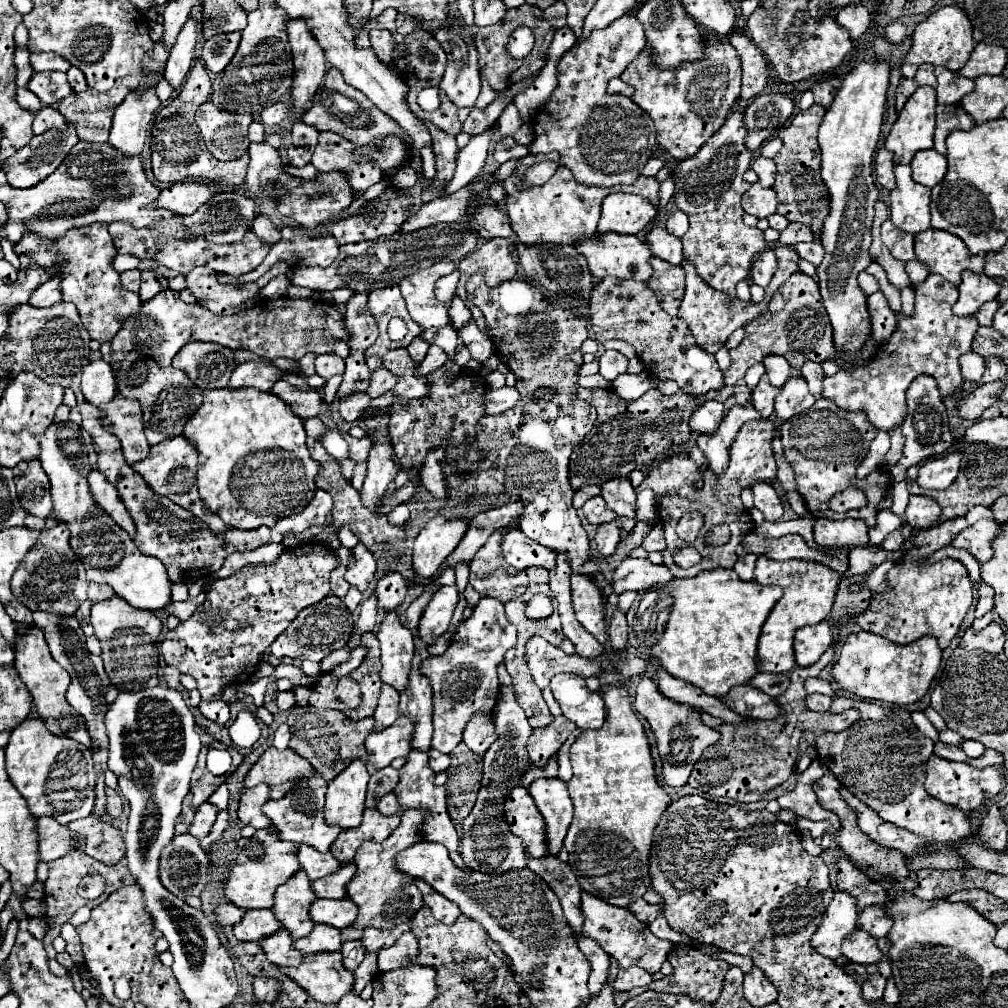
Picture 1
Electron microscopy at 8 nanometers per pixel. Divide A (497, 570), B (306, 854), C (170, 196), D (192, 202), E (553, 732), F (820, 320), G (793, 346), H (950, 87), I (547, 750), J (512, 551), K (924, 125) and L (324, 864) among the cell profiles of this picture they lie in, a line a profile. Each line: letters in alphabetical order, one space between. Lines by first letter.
A
B L
C D
E I
F G
H
J
K

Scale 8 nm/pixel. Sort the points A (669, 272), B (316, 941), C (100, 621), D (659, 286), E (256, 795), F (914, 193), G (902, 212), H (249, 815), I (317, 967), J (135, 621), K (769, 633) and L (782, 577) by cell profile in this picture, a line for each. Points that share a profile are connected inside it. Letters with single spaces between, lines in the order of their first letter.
A D
B
C J
E H
F G
I
K L

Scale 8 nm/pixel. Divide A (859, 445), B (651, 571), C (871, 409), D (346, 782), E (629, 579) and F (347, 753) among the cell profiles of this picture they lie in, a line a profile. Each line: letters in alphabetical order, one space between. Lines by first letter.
A
B E
C
D
F

